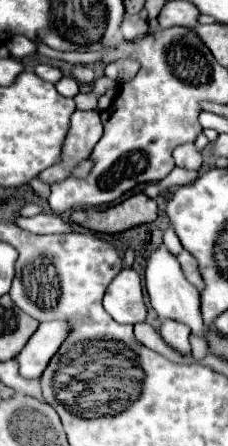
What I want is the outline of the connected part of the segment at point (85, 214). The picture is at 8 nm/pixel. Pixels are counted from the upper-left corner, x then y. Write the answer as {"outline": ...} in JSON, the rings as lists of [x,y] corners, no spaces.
{"outline":[[[137,193],[107,209],[75,209],[69,221],[89,231],[115,235],[143,223],[153,223],[155,219],[157,219],[155,199],[149,199],[143,193]]]}

